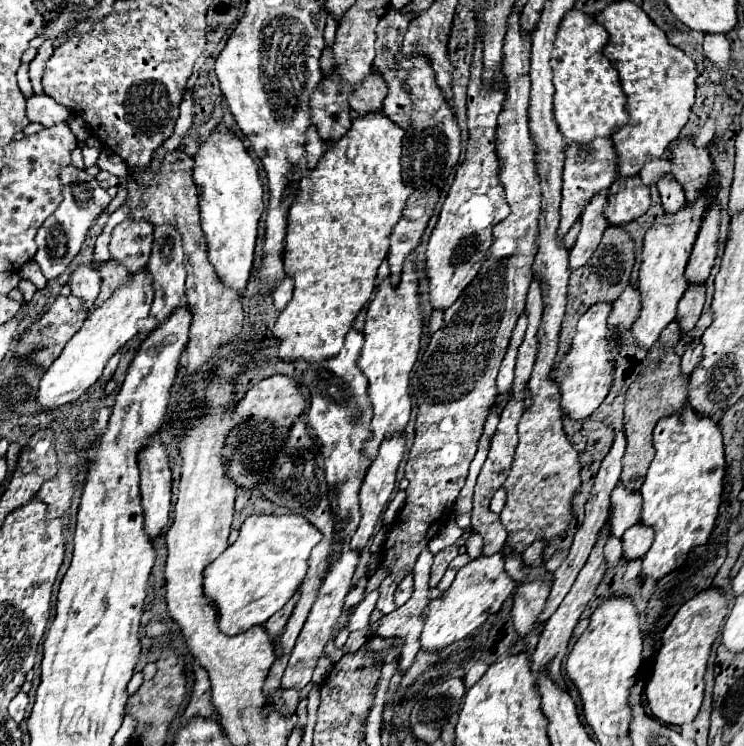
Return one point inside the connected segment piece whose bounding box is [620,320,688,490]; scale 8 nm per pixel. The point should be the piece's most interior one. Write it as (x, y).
(659, 389)

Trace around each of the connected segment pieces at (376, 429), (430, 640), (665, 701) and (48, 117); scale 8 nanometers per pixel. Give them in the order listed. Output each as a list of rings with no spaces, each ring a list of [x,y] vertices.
[[[414,254],[406,262],[402,270],[402,278],[398,286],[392,286],[390,280],[384,280],[378,286],[376,298],[368,306],[366,324],[364,324],[364,346],[358,356],[358,368],[368,378],[368,396],[374,408],[374,418],[370,422],[372,438],[364,442],[362,456],[374,460],[378,454],[378,446],[384,438],[404,432],[410,420],[410,394],[408,394],[408,374],[416,362],[420,350],[420,334],[422,334],[422,314],[418,310],[418,292],[416,282],[418,276],[414,272]]]
[[[498,552],[494,556],[480,556],[470,560],[454,578],[452,586],[442,592],[442,596],[432,598],[424,612],[424,630],[420,634],[420,646],[424,652],[440,652],[452,642],[462,640],[472,630],[476,630],[490,614],[498,612],[504,600],[512,594],[516,582],[504,572],[504,556]]]
[[[716,586],[698,592],[674,614],[672,622],[662,632],[662,646],[654,658],[652,674],[644,690],[646,702],[656,720],[672,726],[682,726],[694,720],[704,696],[704,672],[710,648],[720,636],[720,626],[724,624],[728,614],[728,600]]]
[[[46,94],[28,98],[26,114],[28,114],[30,122],[38,122],[44,128],[56,126],[60,122],[70,122],[70,118],[72,118],[72,112],[66,106],[58,104],[54,98],[50,98]]]

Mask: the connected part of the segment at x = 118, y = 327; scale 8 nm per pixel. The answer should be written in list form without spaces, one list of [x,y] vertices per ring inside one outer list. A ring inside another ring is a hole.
[[[142,270],[138,272],[138,276],[130,278],[130,284],[118,288],[118,292],[114,292],[114,296],[110,296],[110,300],[106,300],[100,308],[94,308],[86,318],[84,326],[72,336],[72,340],[64,346],[62,354],[44,372],[36,396],[40,408],[54,410],[68,402],[78,400],[100,378],[112,354],[118,352],[130,338],[138,334],[138,320],[148,316],[152,298],[154,298],[154,290],[150,282],[150,274]]]

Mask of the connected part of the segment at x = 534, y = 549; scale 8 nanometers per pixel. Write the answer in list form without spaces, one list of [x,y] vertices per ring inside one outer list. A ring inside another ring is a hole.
[[[534,542],[532,546],[528,546],[522,554],[522,562],[526,566],[534,566],[534,564],[540,564],[540,558],[542,558],[542,552],[544,552],[544,546],[542,542]]]

